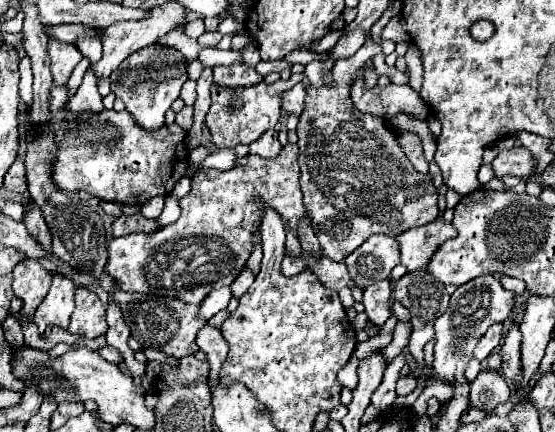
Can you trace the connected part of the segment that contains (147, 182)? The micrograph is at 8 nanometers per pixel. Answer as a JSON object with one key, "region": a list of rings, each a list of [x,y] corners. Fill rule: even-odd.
{"region":[[[51,88],[51,118],[49,130],[59,144],[55,162],[55,184],[65,192],[85,190],[105,202],[117,204],[145,204],[153,196],[167,196],[175,182],[187,170],[187,134],[177,126],[163,126],[147,132],[131,120],[127,110],[103,110],[73,114],[63,106],[67,102],[67,88]]]}

